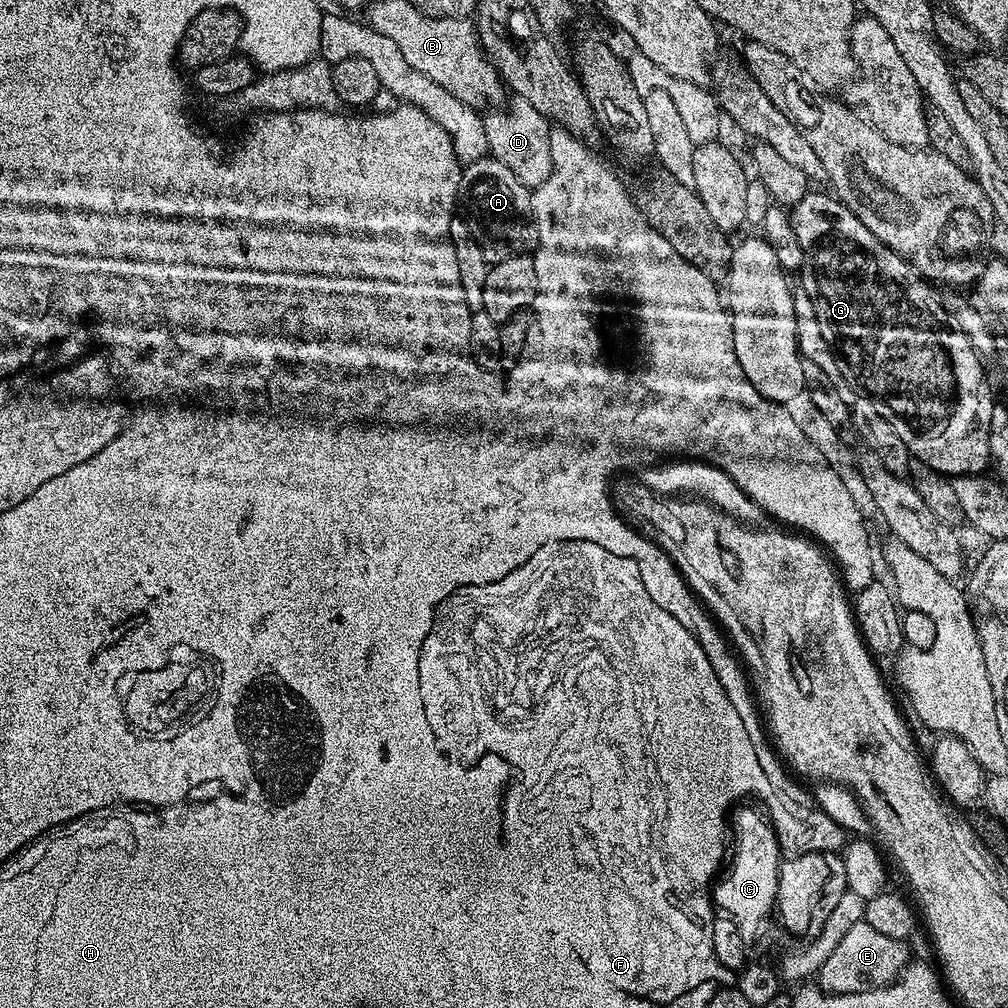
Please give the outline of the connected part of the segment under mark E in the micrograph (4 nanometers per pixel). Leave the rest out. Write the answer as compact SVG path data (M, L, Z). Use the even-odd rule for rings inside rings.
M865 922L851 927L850 930L846 930L846 934L842 934L842 938L834 946L834 954L830 954L830 958L826 958L826 962L820 967L819 991L841 996L850 992L869 991L870 986L892 983L909 967L908 946L903 940L886 938L886 934L878 934L878 930L874 930Z

